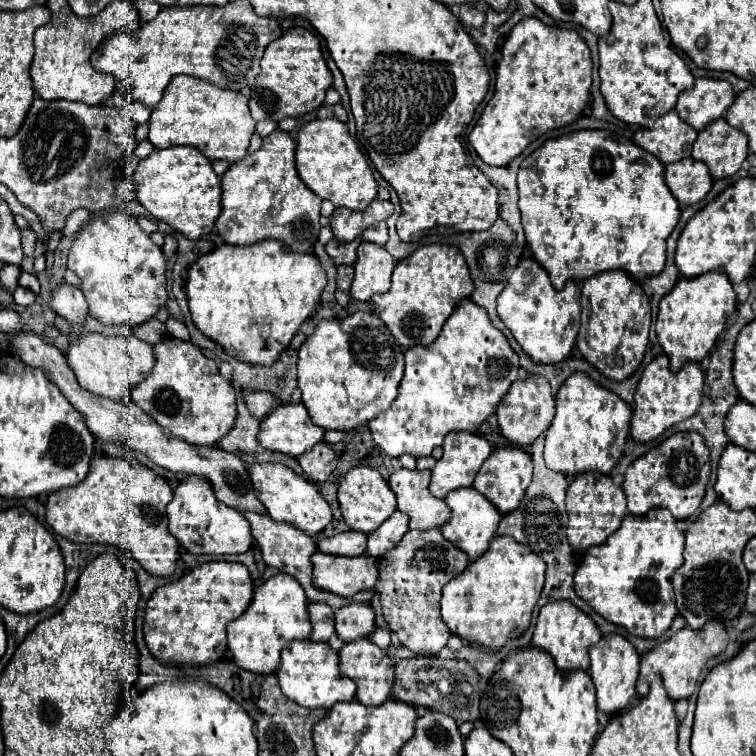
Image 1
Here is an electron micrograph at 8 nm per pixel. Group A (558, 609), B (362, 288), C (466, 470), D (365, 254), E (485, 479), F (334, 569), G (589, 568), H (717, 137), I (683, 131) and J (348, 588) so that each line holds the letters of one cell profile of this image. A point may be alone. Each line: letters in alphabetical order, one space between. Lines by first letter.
A
B D
C
E
F J
G
H
I

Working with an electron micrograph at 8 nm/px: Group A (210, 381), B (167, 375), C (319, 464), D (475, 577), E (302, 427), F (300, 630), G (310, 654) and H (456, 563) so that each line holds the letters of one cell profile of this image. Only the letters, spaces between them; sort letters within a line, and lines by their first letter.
A B
C
D
E
F
G
H

